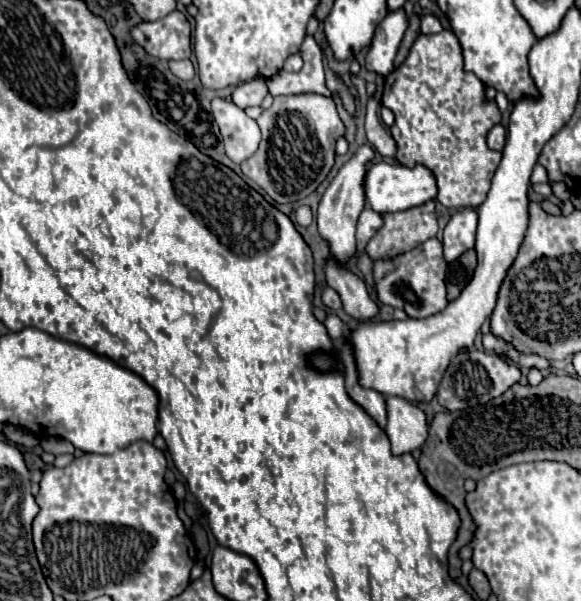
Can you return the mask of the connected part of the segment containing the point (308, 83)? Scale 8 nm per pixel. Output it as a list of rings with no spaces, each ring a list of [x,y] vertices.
[[[307,36],[301,44],[303,68],[299,72],[277,72],[277,76],[267,78],[267,88],[273,96],[279,94],[305,94],[317,92],[323,96],[331,96],[325,86],[323,76],[323,62],[321,62],[321,48],[313,36]]]

